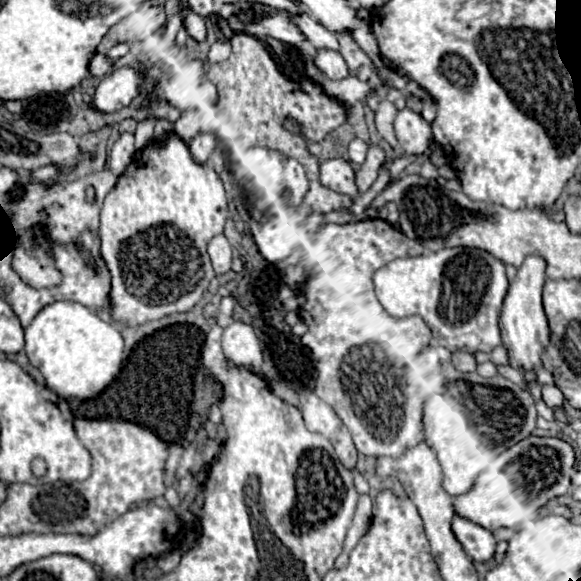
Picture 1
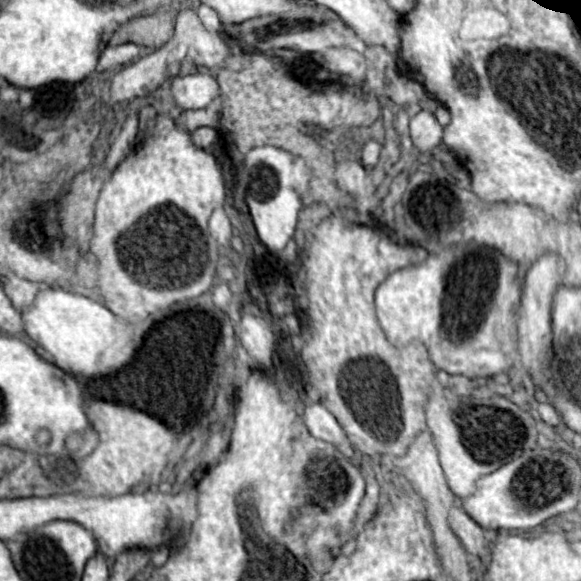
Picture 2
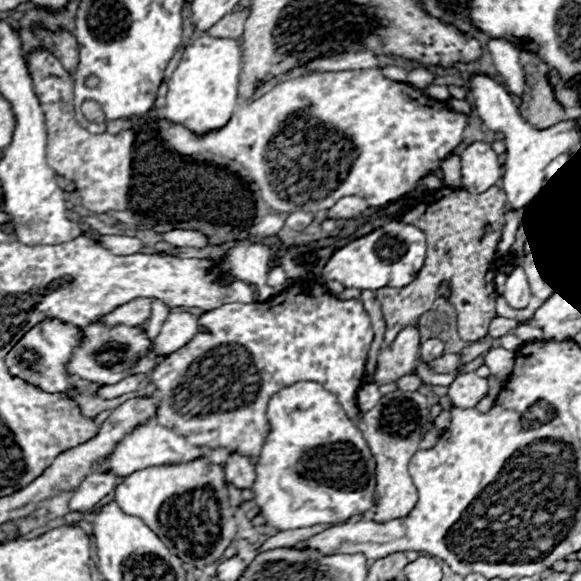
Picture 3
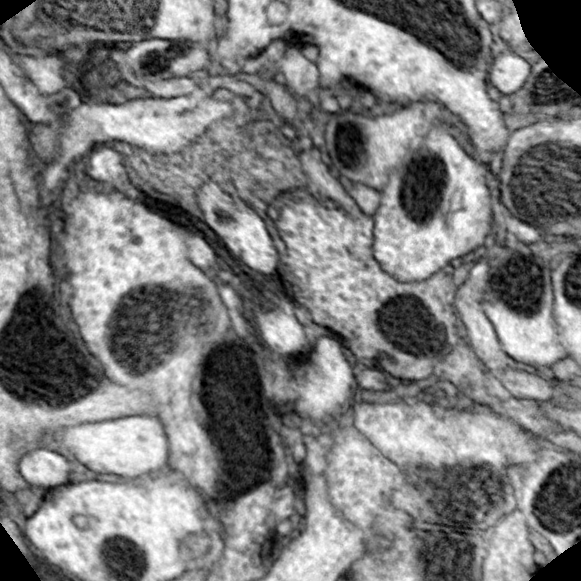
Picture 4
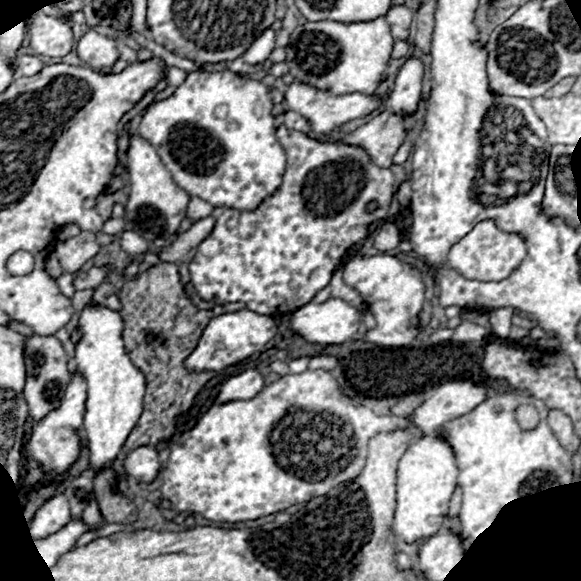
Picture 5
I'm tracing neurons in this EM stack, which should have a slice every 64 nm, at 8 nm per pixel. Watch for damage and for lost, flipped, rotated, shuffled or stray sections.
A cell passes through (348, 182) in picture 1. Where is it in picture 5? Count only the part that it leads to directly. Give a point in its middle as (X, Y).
(182, 248)

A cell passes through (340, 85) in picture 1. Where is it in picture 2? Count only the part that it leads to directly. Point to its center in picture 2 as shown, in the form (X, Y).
(405, 90)

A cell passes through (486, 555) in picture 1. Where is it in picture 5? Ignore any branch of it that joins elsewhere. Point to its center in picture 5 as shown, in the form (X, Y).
(405, 98)

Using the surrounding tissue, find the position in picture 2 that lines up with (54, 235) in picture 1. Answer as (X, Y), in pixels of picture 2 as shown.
(48, 232)

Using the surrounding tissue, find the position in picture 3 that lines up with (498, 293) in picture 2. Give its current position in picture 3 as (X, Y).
(341, 497)

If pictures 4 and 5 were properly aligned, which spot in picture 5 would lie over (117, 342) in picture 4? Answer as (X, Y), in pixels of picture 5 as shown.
(320, 471)

